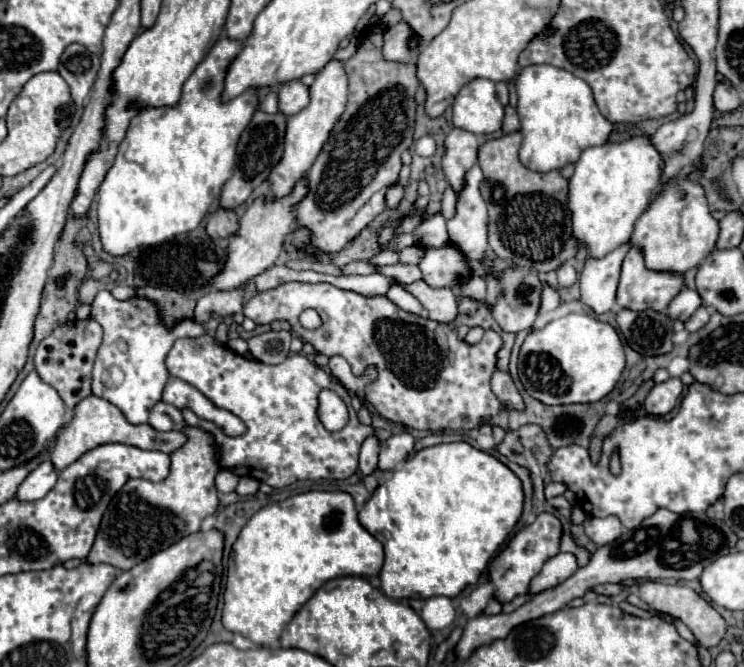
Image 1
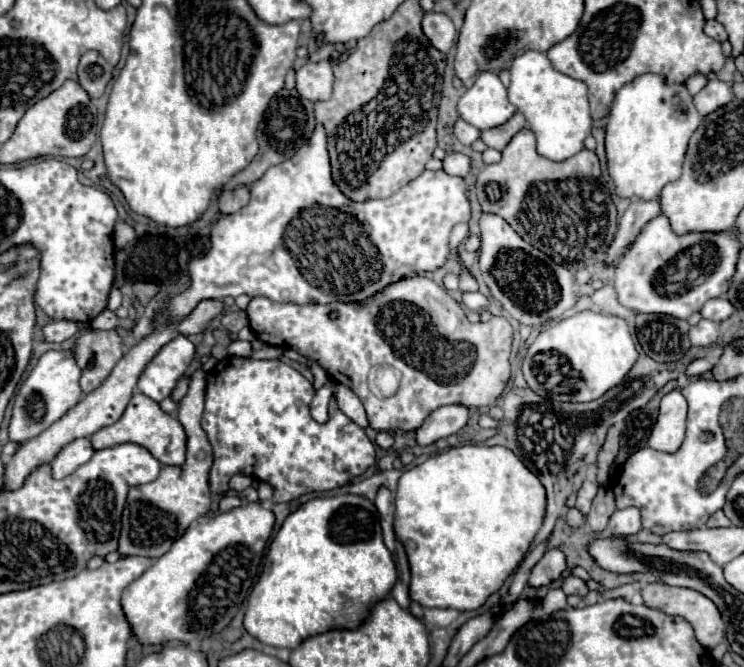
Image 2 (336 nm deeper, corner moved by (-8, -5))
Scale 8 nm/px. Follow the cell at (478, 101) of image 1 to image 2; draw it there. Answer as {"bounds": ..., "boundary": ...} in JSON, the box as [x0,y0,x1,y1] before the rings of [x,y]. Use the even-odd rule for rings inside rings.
{"bounds":[458,72,516,130],"boundary":[[[482,72],[474,86],[468,88],[458,100],[460,118],[478,130],[500,126],[514,112],[516,106],[510,104],[506,86],[494,72]]]}

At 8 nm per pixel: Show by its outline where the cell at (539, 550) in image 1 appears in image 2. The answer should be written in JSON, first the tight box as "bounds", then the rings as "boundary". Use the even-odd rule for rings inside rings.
{"bounds":[528,548,566,588],"boundary":[[[550,548],[550,550],[542,556],[542,560],[532,568],[532,574],[530,574],[528,584],[534,586],[534,588],[548,586],[548,584],[552,584],[554,580],[558,580],[564,570],[566,570],[566,558],[564,558],[564,554],[562,554],[560,550]]]}

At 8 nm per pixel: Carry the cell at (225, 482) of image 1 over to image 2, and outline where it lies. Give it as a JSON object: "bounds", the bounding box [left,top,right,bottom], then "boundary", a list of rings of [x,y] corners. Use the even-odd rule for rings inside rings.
{"bounds":[230,474,254,494],"boundary":[[[236,474],[236,476],[232,476],[232,480],[230,480],[230,488],[240,494],[240,492],[242,492],[244,488],[248,488],[252,482],[254,482],[254,478],[244,476],[244,474]]]}

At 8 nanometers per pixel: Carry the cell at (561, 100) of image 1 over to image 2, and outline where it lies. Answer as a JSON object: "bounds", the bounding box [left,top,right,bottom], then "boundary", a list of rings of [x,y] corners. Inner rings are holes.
{"bounds":[508,50,592,160],"boundary":[[[526,50],[510,68],[512,82],[508,86],[510,102],[526,118],[538,140],[538,152],[550,160],[566,160],[584,148],[584,138],[590,134],[592,118],[588,108],[588,86],[582,80],[558,72],[546,52]]]}

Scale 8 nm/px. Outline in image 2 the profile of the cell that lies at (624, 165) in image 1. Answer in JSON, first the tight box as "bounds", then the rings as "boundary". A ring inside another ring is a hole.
{"bounds":[606,72,700,200],"boundary":[[[652,72],[624,84],[614,96],[606,124],[608,172],[618,196],[652,200],[668,182],[678,180],[688,140],[700,120],[686,84],[668,84],[664,76]]]}

